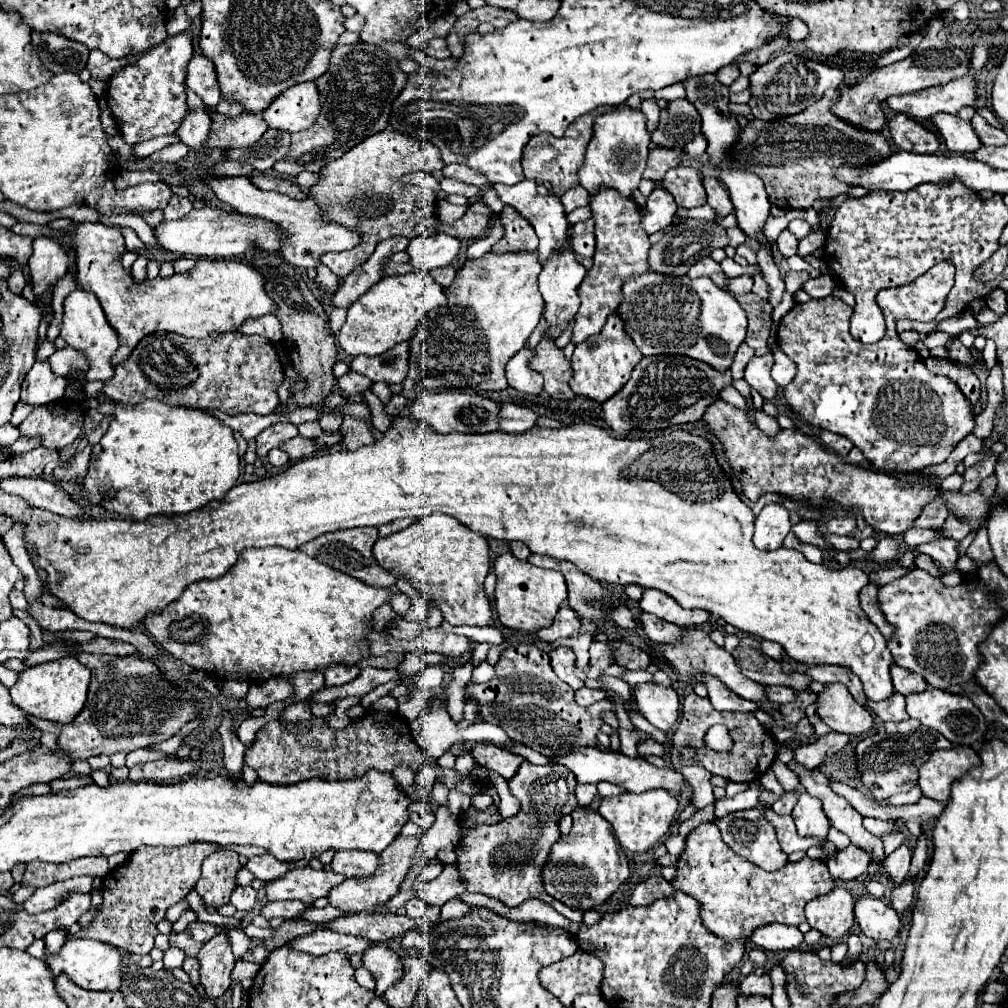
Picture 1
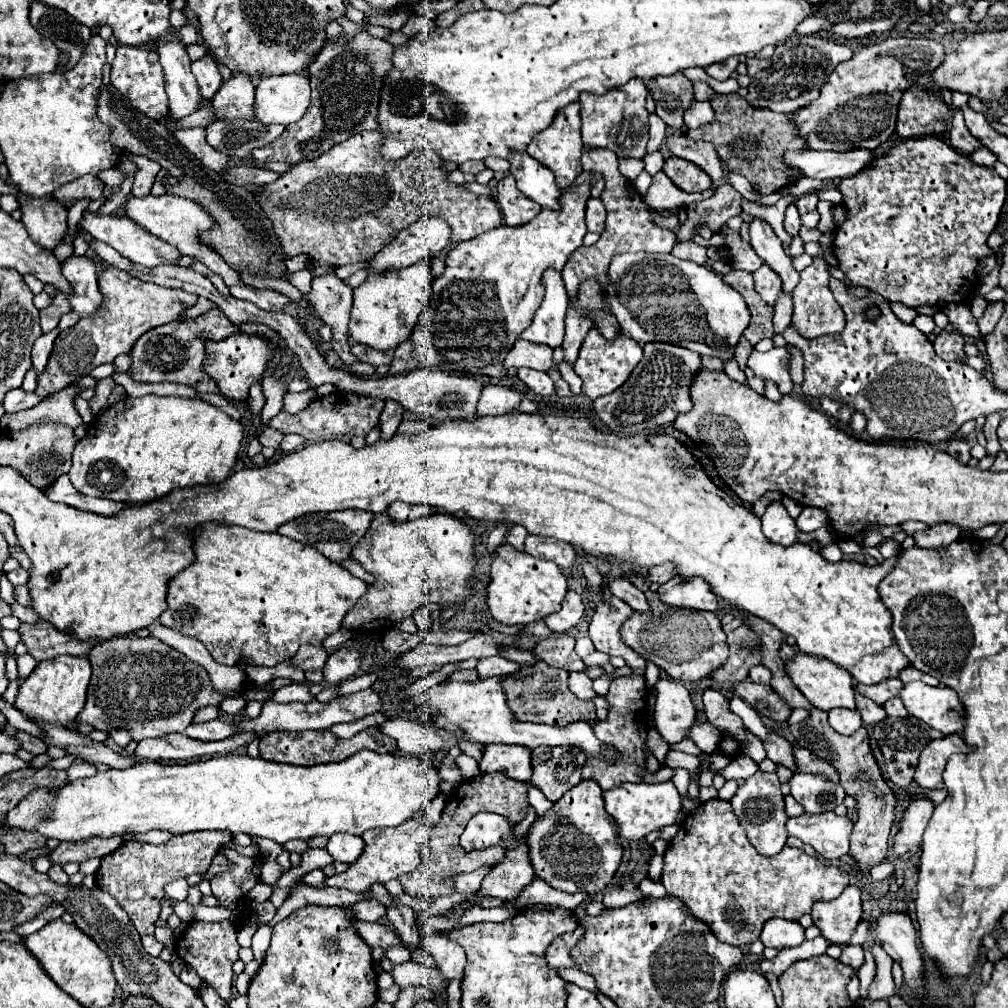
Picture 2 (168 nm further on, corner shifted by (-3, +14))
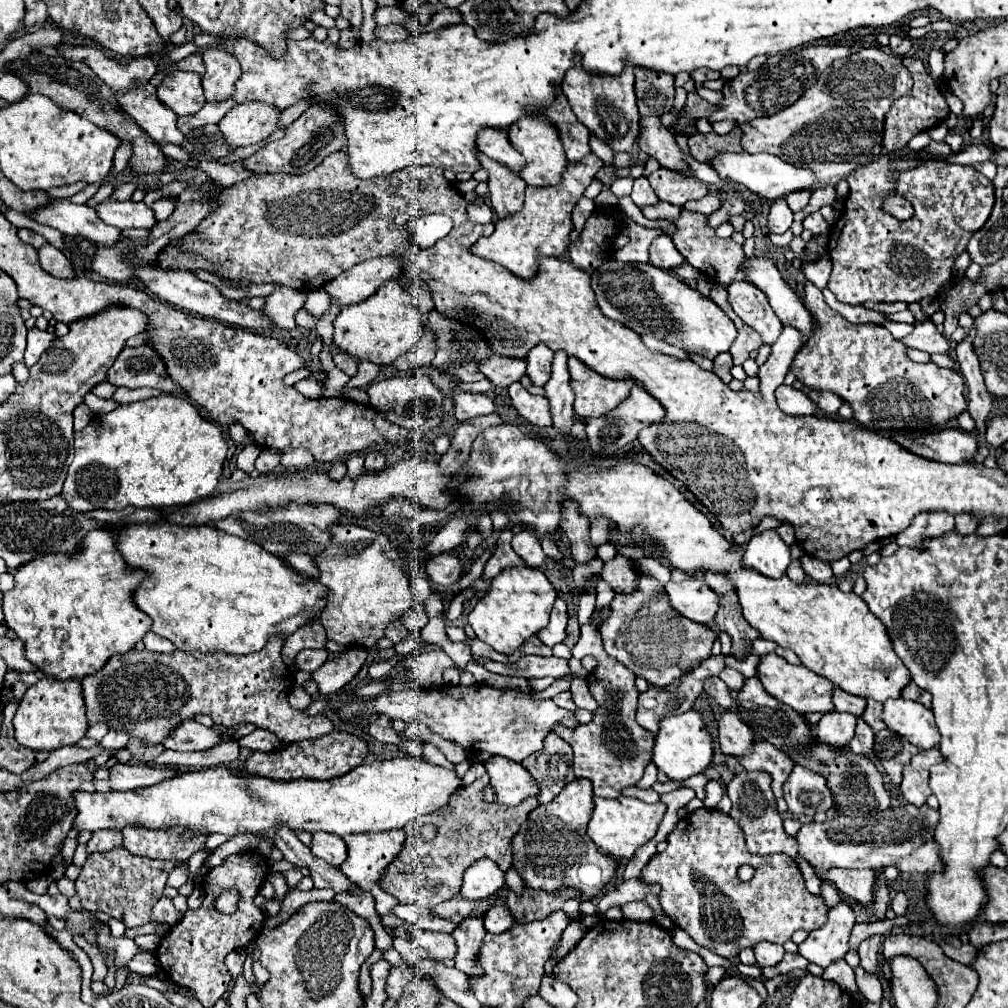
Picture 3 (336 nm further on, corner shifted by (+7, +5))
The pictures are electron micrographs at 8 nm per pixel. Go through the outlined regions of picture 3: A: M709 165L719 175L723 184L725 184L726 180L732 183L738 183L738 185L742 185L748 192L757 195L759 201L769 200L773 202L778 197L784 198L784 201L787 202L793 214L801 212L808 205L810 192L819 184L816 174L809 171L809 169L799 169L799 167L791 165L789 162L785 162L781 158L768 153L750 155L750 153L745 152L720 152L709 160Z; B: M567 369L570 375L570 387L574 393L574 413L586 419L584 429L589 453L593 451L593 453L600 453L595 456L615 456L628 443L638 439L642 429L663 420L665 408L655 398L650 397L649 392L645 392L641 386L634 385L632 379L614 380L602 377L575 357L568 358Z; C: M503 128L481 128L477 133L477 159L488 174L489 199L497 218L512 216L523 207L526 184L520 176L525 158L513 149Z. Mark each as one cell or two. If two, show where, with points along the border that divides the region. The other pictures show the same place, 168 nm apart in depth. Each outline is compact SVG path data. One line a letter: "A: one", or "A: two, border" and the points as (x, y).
A: two, border (809, 192), (806, 189), (800, 189), (798, 191), (791, 191), (783, 197)
B: two, border (634, 385), (626, 398), (615, 408), (600, 416), (586, 419)
C: two, border (478, 151), (501, 162), (519, 174)

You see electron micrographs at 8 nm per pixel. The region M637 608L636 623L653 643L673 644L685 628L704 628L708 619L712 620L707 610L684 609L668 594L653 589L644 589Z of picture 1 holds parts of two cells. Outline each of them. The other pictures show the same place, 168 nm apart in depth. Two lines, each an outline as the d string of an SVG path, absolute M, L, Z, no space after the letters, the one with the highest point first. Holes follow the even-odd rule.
M644 589L638 610L657 616L660 621L669 622L669 625L676 625L682 628L701 627L707 625L712 615L703 609L684 609L674 598L668 594L660 593L658 590Z
M638 610L635 620L653 643L673 644L681 639L684 628L660 621L657 616Z

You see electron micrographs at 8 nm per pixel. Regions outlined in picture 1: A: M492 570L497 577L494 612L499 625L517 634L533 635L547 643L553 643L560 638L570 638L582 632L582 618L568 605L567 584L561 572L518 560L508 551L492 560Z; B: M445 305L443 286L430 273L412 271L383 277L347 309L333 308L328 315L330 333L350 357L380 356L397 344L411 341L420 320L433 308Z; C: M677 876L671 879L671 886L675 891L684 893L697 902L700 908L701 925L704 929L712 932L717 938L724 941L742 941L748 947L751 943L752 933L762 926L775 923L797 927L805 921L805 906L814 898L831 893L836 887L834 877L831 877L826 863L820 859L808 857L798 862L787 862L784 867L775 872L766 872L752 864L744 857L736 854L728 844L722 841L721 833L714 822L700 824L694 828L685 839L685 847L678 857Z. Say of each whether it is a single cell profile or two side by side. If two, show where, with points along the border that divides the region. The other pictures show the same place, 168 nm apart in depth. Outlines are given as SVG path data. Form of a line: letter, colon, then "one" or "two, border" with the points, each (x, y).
A: two, border (567, 604), (564, 603), (557, 610), (549, 625), (540, 628), (533, 635)
B: two, border (347, 309), (344, 323), (336, 337)
C: one

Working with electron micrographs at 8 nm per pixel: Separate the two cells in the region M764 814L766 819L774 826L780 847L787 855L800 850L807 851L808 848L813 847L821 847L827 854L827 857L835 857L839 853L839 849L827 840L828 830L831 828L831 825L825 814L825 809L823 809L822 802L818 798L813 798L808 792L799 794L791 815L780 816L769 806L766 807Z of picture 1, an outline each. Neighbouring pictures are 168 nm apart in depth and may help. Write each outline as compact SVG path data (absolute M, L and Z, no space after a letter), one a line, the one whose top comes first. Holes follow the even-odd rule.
M808 792L799 794L791 815L800 836L827 838L831 825L818 798L813 798Z
M766 807L764 814L772 826L774 826L778 842L784 853L792 854L800 850L807 851L808 848L821 847L827 854L827 857L835 857L839 853L839 849L829 842L827 838L802 837L796 831L796 826L792 819L792 815L776 814L771 807Z

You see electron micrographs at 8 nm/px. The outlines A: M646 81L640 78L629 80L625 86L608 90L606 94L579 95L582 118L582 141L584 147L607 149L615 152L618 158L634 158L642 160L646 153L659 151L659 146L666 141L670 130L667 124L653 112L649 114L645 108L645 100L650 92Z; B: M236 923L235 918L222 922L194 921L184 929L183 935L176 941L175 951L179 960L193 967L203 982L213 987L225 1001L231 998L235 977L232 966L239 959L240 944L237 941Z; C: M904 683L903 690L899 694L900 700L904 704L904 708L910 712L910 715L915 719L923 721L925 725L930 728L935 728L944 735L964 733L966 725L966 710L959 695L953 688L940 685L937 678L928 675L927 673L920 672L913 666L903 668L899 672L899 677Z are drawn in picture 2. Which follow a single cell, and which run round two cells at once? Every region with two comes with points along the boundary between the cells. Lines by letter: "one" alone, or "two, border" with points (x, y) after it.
A: two, border (650, 114), (647, 117), (648, 139), (646, 149), (648, 151)
B: one
C: two, border (904, 684), (914, 680), (921, 680), (930, 685), (939, 685)

